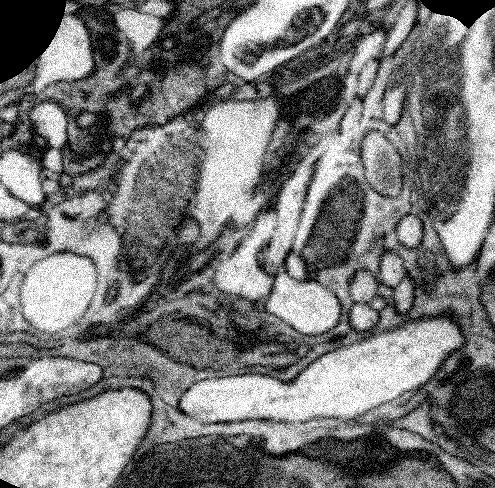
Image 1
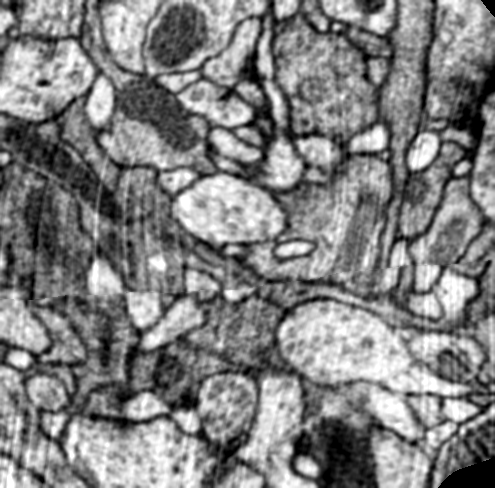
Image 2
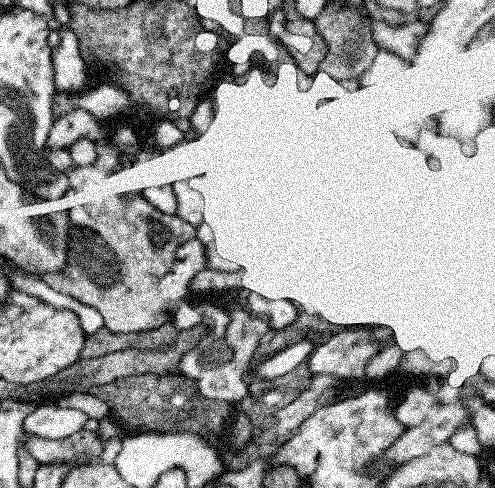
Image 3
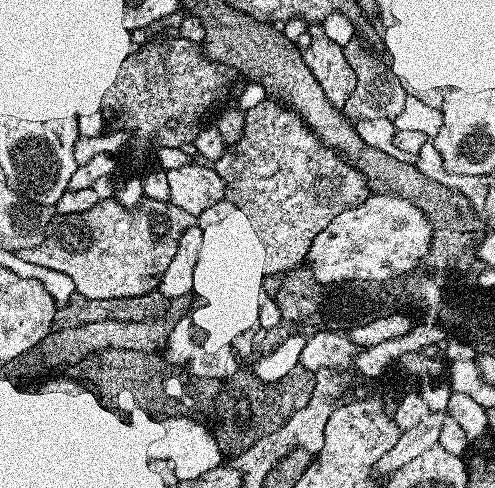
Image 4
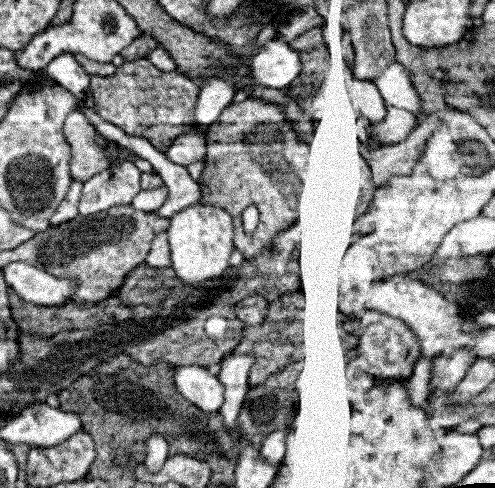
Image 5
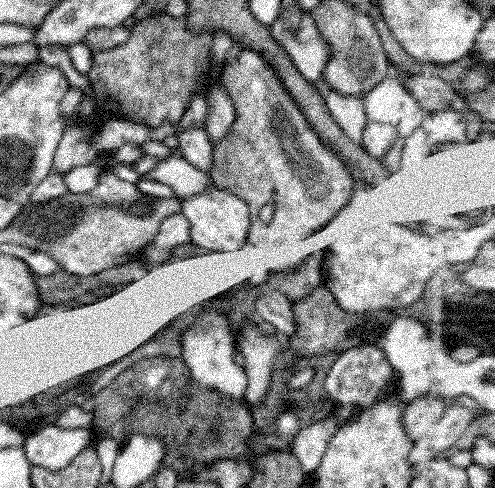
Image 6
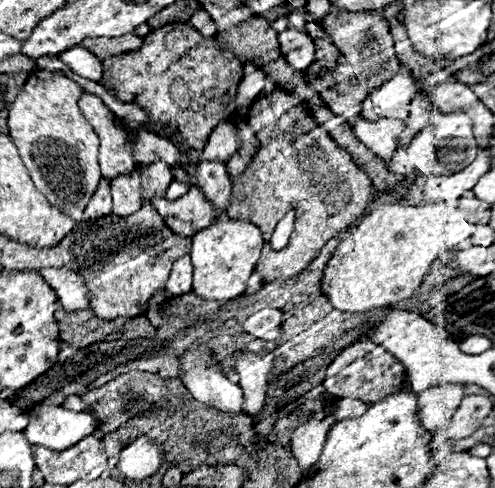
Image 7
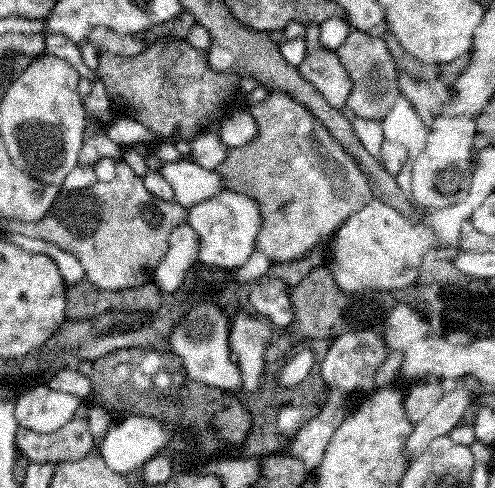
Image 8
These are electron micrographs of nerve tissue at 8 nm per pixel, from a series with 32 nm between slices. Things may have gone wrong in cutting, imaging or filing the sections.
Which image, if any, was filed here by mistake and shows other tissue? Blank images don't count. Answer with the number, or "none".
1

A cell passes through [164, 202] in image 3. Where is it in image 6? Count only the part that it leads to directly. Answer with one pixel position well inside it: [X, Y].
[147, 187]

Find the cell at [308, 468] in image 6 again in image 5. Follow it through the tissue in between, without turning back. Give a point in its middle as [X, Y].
[273, 448]

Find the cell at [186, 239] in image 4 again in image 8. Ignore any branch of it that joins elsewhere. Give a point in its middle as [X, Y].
[184, 248]

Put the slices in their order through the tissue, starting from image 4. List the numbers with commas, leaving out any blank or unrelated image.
4, 3, 8, 6, 7, 2, 5

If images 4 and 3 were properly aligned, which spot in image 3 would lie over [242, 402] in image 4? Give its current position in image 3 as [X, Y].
[243, 421]

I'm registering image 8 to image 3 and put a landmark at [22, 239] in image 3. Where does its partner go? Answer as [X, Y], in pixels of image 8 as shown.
[10, 204]

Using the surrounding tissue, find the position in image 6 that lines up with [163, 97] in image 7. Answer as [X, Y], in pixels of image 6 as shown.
[141, 82]

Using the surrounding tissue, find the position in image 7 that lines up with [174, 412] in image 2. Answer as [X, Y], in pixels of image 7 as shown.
[333, 417]

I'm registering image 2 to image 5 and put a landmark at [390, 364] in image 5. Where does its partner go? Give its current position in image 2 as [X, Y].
[218, 434]

